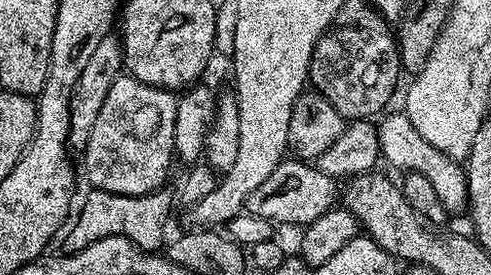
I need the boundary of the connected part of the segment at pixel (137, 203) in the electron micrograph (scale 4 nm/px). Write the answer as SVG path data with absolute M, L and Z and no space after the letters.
M162 187L138 197L128 197L127 195L115 195L111 191L90 188L89 194L85 197L85 202L81 205L81 214L72 222L73 230L69 234L66 232L65 253L83 251L85 245L89 245L95 239L103 239L107 235L123 235L131 239L143 251L156 253L166 244L165 224L169 221L169 212L175 205L175 197L168 193L168 188Z

